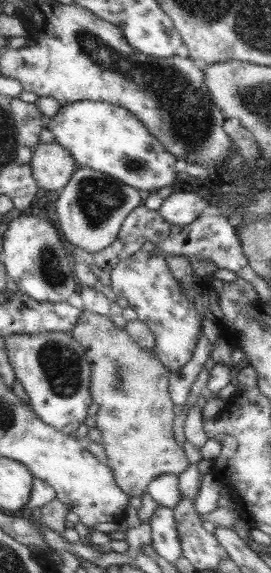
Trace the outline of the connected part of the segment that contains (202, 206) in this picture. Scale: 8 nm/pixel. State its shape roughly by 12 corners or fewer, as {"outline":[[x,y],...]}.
{"outline":[[176,192],[157,210],[167,223],[186,226],[209,211],[198,194]]}

